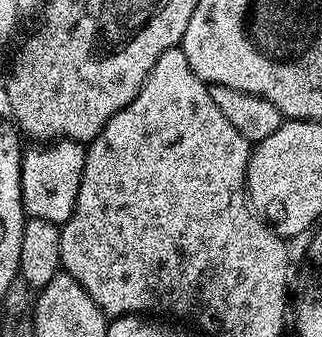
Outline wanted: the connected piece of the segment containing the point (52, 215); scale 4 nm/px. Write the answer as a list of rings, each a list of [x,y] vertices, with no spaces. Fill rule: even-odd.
[[[58,140],[47,146],[32,146],[20,157],[20,185],[25,213],[63,226],[74,214],[78,186],[82,186],[85,145],[79,140]]]

